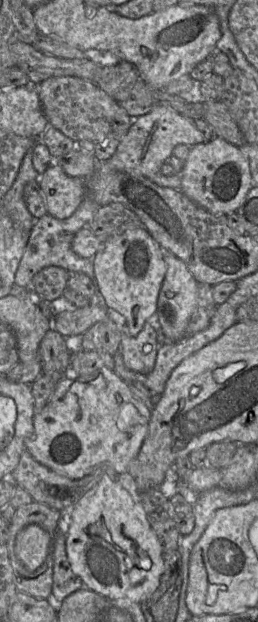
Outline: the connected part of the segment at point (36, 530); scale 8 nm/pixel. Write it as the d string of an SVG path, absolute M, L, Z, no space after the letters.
M29 524L18 534L16 554L30 571L40 568L46 561L52 547L52 537L38 524Z

